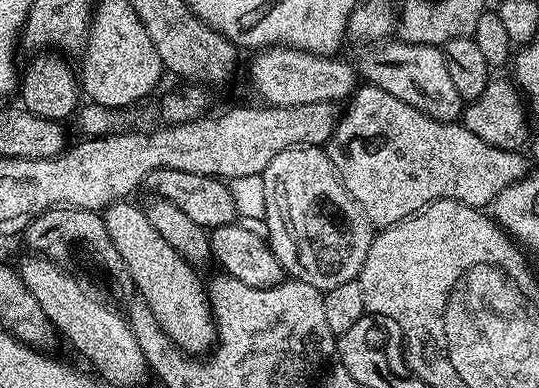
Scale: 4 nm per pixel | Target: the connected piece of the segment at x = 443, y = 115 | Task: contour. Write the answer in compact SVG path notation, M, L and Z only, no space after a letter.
M389 39L371 46L365 53L368 54L358 62L358 73L367 84L377 85L382 91L394 95L394 99L402 99L402 103L422 111L435 121L456 123L461 120L466 102L450 80L443 48L409 45L406 41Z

